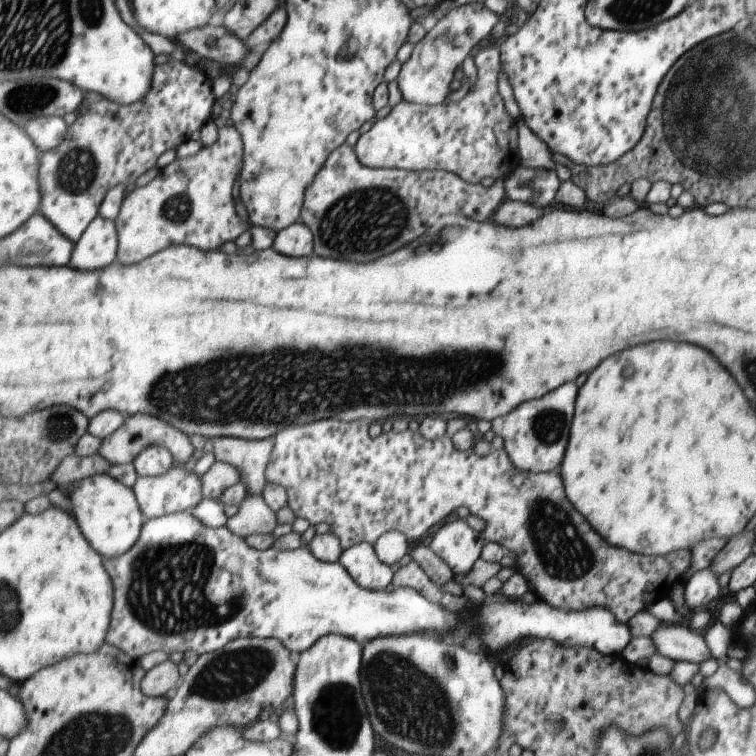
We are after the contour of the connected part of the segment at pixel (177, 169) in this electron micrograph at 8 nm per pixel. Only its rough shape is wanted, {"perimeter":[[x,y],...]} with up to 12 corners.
{"perimeter":[[233,126],[132,187],[118,262],[215,250],[249,229],[233,204]]}

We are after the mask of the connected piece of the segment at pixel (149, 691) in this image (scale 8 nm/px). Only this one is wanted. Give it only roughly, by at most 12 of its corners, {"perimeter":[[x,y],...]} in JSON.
{"perimeter":[[166,660],[147,671],[142,690],[164,697],[179,684],[177,665]]}

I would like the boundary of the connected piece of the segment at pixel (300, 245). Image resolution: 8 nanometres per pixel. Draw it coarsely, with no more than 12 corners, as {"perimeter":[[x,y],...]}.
{"perimeter":[[297,219],[270,246],[285,256],[309,256],[311,232]]}

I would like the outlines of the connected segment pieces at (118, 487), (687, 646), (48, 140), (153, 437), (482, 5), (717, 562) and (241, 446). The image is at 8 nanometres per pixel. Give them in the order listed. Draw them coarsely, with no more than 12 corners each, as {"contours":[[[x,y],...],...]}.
{"contours":[[[103,473],[71,488],[85,538],[104,558],[140,541],[147,518],[133,487]],[[661,623],[650,635],[655,654],[701,664],[711,657],[703,636]],[[60,116],[31,118],[25,130],[44,153],[60,146],[69,125]],[[139,413],[103,439],[99,454],[134,464],[149,446],[163,446],[173,464],[193,456],[189,436],[164,419]],[[486,2],[447,11],[413,45],[402,100],[440,105],[455,68],[493,30]],[[753,531],[729,537],[707,570],[717,577],[751,554]],[[272,437],[211,440],[215,461],[236,467],[249,494],[267,482]]]}

